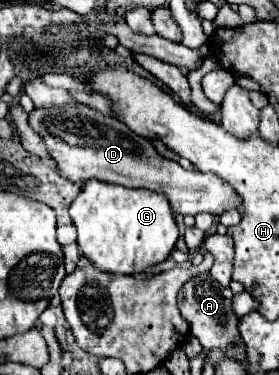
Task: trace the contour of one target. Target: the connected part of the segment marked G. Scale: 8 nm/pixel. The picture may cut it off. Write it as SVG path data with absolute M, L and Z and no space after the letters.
M89 181L71 203L69 215L77 227L79 253L103 273L143 273L163 263L179 237L167 199L159 193L147 193L147 189L137 191L121 185L103 185L103 181Z

